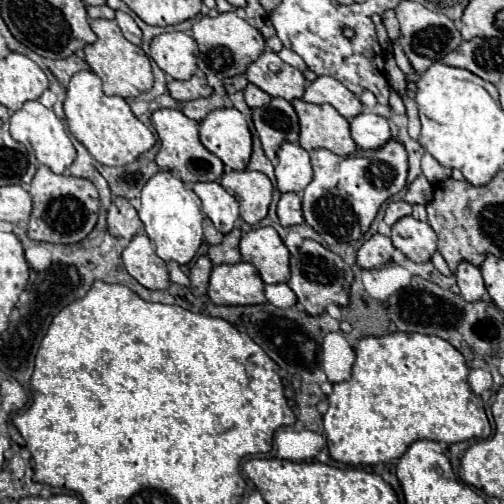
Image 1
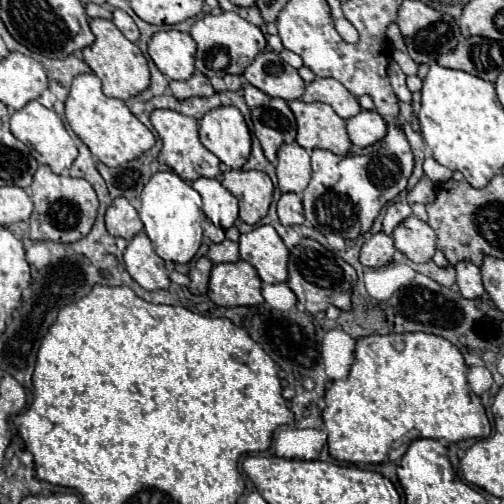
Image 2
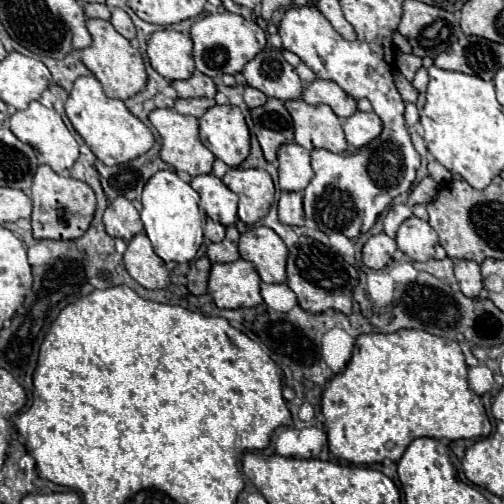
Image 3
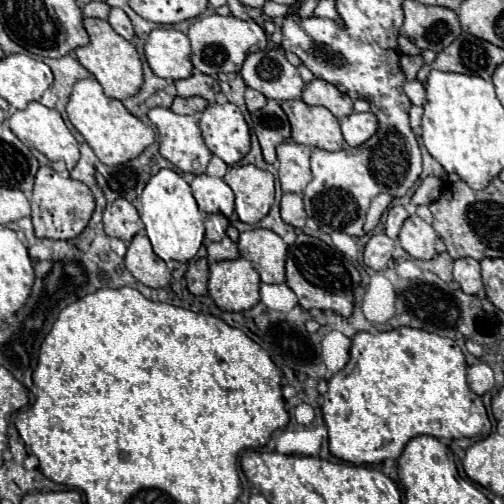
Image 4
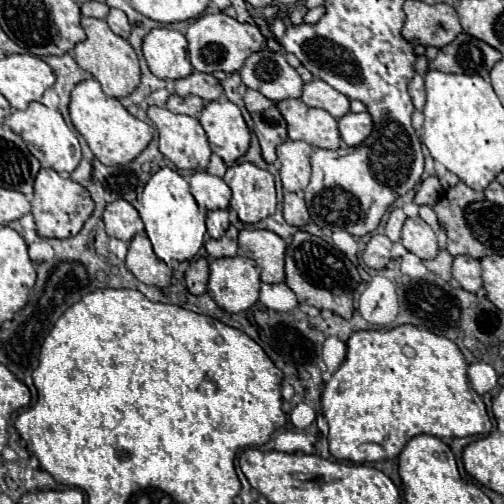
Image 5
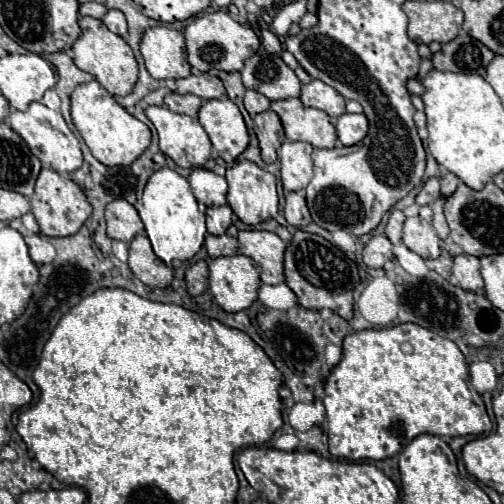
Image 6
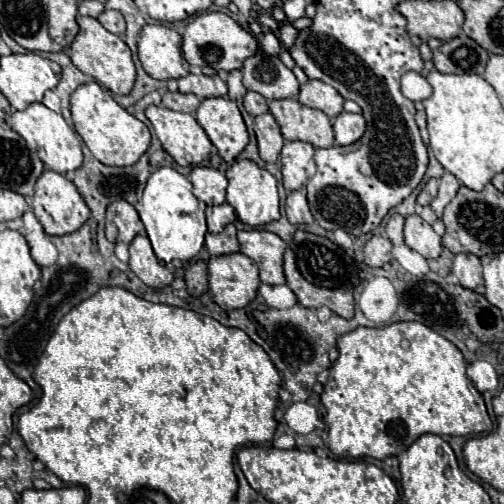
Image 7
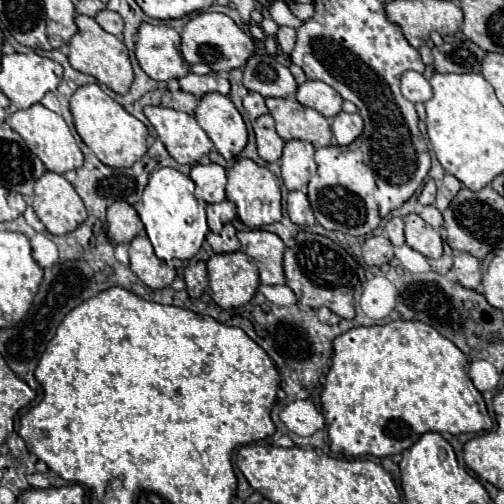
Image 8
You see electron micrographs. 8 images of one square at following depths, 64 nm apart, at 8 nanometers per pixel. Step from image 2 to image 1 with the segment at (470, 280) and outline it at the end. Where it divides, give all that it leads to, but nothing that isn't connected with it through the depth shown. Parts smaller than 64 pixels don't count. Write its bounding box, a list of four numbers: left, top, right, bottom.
[456,262,486,302]

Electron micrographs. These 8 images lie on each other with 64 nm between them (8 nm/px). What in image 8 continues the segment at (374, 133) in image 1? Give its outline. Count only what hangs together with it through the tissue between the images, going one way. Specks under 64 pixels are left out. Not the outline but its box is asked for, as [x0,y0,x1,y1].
[330,112,364,146]

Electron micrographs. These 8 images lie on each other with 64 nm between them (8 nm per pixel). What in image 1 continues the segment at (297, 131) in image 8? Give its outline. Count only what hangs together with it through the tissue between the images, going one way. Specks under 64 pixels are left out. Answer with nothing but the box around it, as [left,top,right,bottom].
[292,100,356,156]

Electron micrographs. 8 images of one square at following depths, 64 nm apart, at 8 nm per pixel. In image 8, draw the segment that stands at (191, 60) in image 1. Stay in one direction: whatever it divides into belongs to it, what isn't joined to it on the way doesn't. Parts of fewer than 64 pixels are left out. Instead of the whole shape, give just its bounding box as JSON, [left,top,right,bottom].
[136,24,190,80]

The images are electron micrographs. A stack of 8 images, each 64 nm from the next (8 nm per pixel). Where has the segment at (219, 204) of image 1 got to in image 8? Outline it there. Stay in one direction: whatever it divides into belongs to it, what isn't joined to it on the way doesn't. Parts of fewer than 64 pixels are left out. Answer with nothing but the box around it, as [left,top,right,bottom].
[190,164,226,204]

